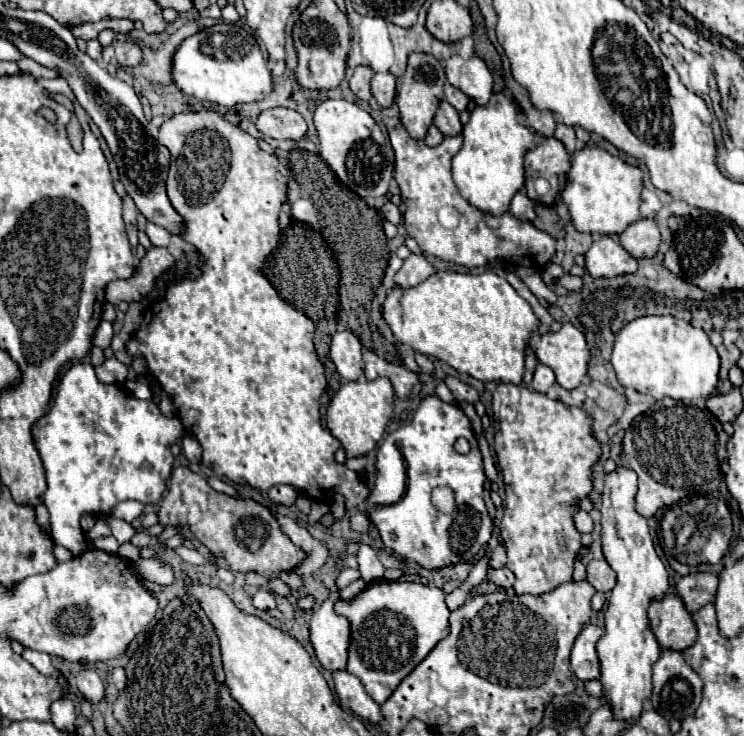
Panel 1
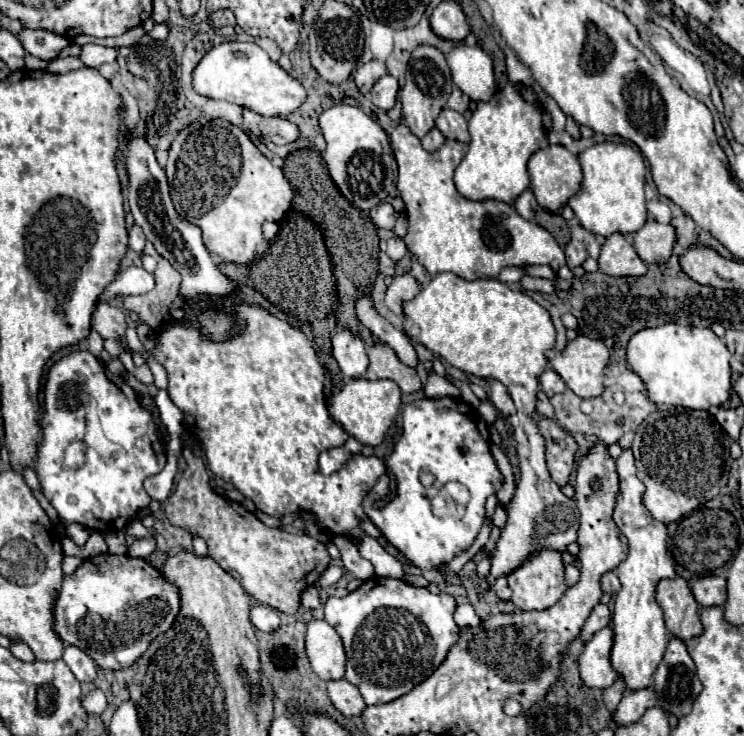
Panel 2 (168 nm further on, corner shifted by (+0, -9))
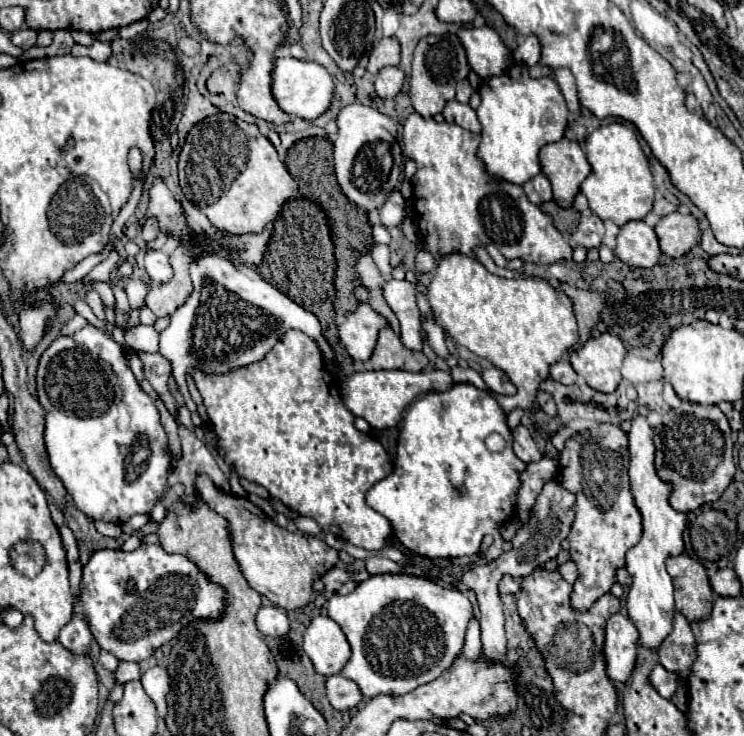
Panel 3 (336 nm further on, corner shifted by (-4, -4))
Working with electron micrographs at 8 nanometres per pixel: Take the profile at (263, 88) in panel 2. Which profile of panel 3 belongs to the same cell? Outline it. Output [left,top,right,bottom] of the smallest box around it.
[272,57,332,121]

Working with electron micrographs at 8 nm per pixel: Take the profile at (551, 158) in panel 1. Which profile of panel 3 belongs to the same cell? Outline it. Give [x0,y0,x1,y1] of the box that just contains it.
[540,139,590,207]

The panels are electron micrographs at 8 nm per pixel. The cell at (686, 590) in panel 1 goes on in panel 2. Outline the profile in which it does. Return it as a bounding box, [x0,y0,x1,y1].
[692,576,726,608]

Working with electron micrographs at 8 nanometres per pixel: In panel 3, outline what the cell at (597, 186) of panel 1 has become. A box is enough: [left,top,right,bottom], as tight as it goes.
[580,123,654,227]

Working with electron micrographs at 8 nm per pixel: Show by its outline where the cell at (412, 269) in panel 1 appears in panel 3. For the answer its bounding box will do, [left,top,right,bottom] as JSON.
[384,279,422,351]

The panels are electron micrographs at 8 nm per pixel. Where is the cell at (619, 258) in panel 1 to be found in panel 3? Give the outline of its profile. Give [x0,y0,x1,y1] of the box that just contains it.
[614,221,660,267]

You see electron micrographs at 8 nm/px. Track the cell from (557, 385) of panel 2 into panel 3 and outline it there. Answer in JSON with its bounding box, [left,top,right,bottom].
[550,359,576,385]

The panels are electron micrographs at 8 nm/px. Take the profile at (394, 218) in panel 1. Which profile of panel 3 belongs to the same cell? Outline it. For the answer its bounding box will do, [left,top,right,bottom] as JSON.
[380,191,406,227]

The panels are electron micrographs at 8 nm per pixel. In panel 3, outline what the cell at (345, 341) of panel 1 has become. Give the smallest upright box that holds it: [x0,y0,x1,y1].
[338,283,386,363]

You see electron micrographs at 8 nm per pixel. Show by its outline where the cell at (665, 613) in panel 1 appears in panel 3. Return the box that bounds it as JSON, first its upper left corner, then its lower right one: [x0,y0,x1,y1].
[666,555,714,623]

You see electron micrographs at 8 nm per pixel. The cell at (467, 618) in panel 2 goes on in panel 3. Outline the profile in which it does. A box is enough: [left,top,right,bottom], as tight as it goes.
[462,617,482,659]

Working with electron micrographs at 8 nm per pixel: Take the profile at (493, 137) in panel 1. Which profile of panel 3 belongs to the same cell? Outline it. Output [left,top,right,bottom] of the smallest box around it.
[476,63,566,185]

